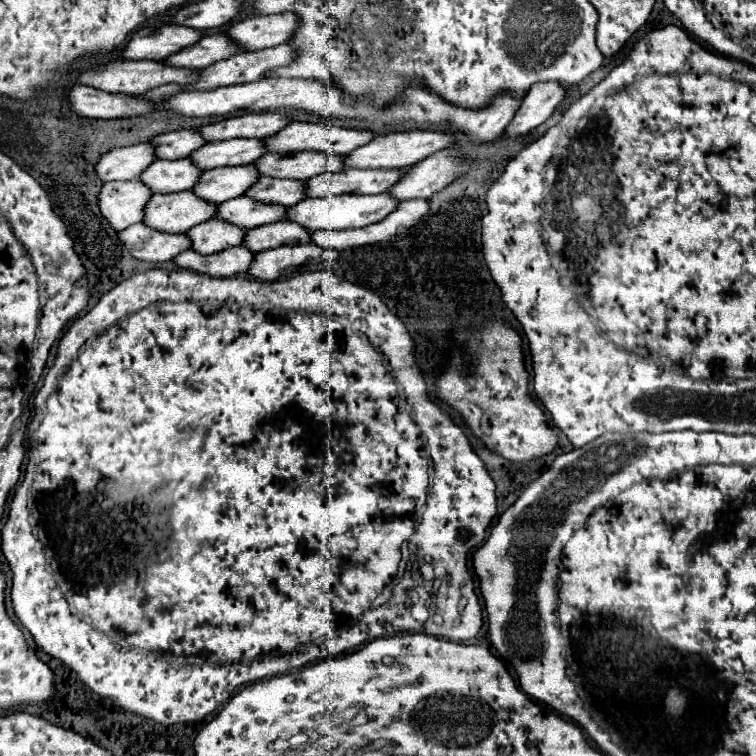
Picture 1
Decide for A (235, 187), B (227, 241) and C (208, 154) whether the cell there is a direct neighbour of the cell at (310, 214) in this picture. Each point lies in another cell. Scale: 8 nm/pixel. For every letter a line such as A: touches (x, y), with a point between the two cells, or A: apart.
A: apart
B: apart
C: apart

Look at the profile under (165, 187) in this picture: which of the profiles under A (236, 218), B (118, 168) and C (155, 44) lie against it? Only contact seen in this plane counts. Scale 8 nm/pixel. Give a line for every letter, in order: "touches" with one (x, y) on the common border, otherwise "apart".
A: apart
B: touches (146, 167)
C: apart

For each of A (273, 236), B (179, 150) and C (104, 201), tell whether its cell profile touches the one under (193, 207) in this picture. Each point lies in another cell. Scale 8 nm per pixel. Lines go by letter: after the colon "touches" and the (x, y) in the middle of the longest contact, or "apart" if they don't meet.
A: apart
B: apart
C: touches (144, 207)

